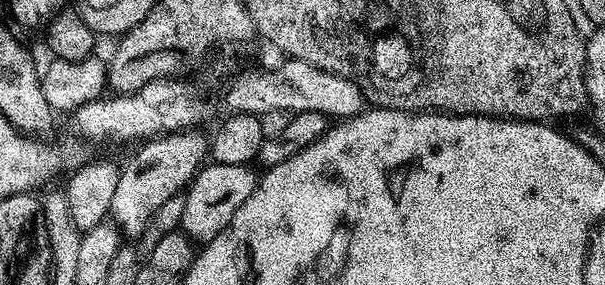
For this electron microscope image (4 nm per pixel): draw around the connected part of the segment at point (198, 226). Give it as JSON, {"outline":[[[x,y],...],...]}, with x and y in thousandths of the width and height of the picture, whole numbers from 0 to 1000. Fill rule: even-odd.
{"outline":[[[349,565],[324,600],[302,684],[306,747],[299,747],[296,779],[301,821],[317,856],[334,860],[352,846],[352,832],[359,832],[359,818],[365,818],[365,804],[385,775],[385,747],[405,719],[405,691],[412,691],[421,660],[425,614],[415,596],[408,579],[365,579]]]}

